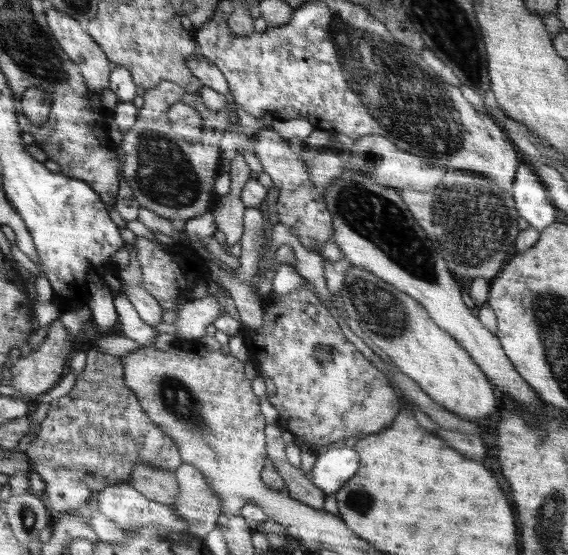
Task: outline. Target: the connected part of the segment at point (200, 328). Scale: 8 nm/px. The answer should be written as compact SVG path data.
M216 296L194 299L182 304L174 325L180 338L198 339L206 334L206 326L213 324L223 312Z

